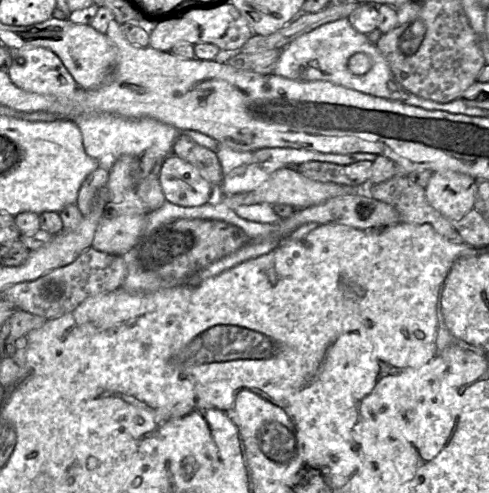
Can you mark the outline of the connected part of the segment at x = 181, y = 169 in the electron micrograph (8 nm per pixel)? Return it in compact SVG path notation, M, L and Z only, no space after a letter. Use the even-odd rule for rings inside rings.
M173 153L163 160L158 180L166 201L174 205L197 207L216 198L216 190L197 168Z

